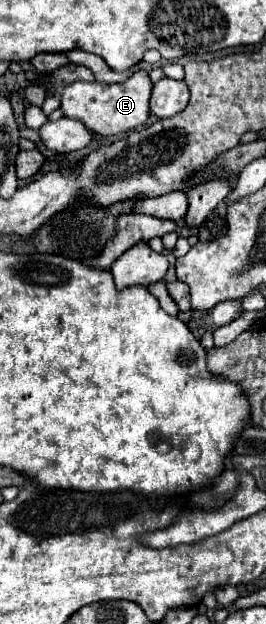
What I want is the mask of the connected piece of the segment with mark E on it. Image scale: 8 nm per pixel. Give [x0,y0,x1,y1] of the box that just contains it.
[61,70,153,136]

